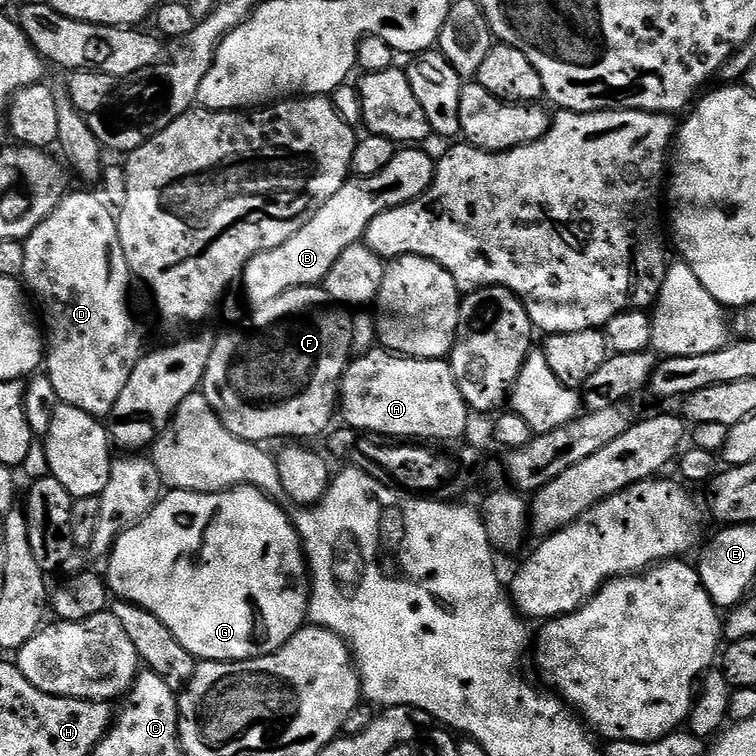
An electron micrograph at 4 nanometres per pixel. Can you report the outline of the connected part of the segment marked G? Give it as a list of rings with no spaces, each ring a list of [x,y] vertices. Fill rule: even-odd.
[[[242,484],[239,488],[225,488],[222,492],[178,492],[169,491],[161,495],[160,500],[148,515],[140,519],[140,523],[126,529],[116,540],[110,555],[107,557],[108,572],[106,583],[113,593],[121,600],[129,600],[146,610],[150,610],[190,650],[197,661],[205,660],[253,660],[259,656],[269,656],[278,651],[283,644],[290,642],[298,630],[305,627],[308,620],[308,598],[310,595],[310,573],[308,561],[304,559],[304,547],[300,545],[300,536],[291,515],[287,516],[276,505],[277,501],[251,484]]]

